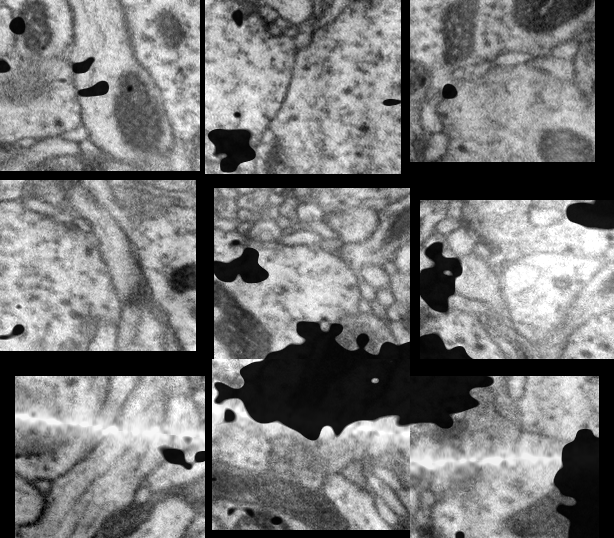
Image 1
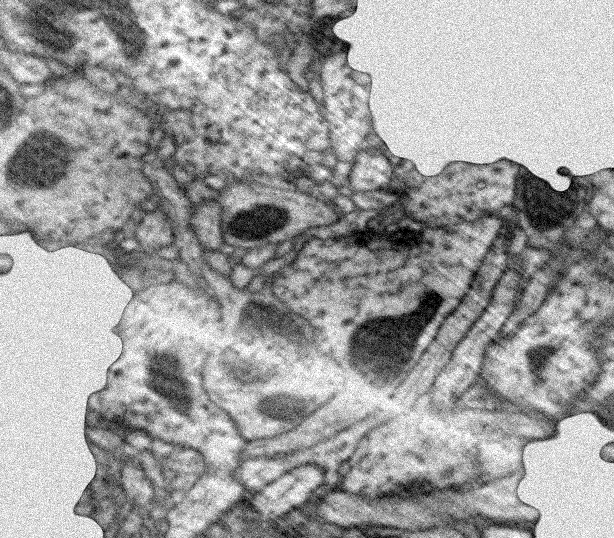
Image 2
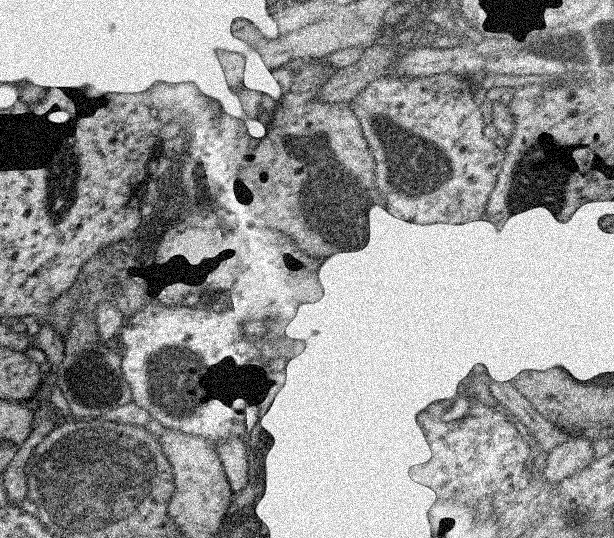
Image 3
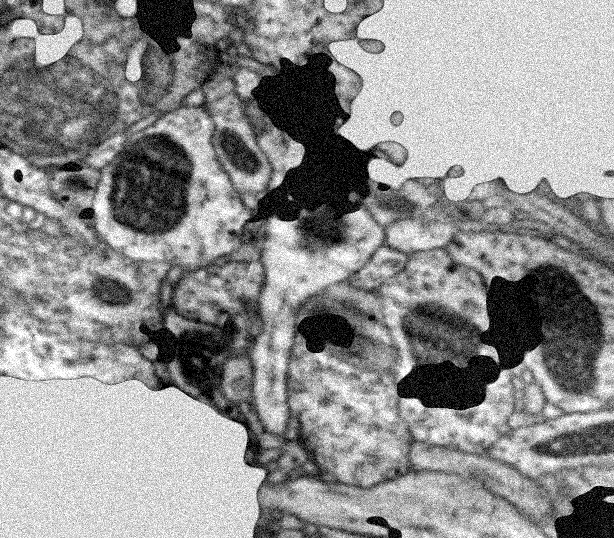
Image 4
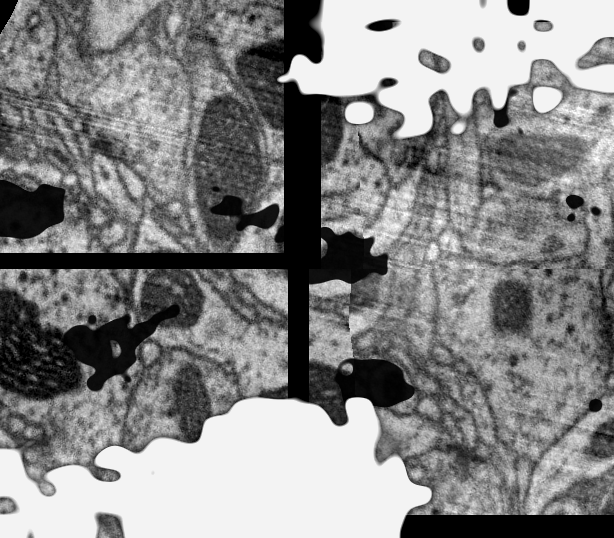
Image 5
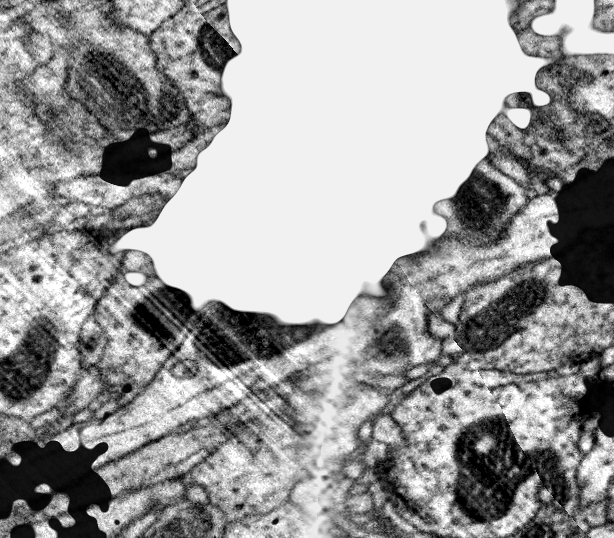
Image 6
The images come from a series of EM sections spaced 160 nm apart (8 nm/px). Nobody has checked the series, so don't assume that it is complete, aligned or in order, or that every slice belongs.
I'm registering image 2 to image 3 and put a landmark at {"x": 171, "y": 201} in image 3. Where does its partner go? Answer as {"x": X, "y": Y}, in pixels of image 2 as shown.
{"x": 432, "y": 346}

